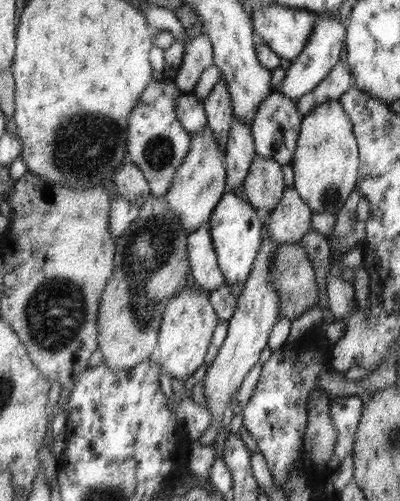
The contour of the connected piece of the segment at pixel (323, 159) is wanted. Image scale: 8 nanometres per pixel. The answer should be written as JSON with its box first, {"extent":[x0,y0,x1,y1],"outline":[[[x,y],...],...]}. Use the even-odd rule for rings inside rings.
{"extent":[290,100,361,213],"outline":[[[339,100],[325,102],[304,116],[290,166],[295,173],[293,186],[315,213],[338,213],[357,189],[361,175],[359,144],[353,122]]]}

